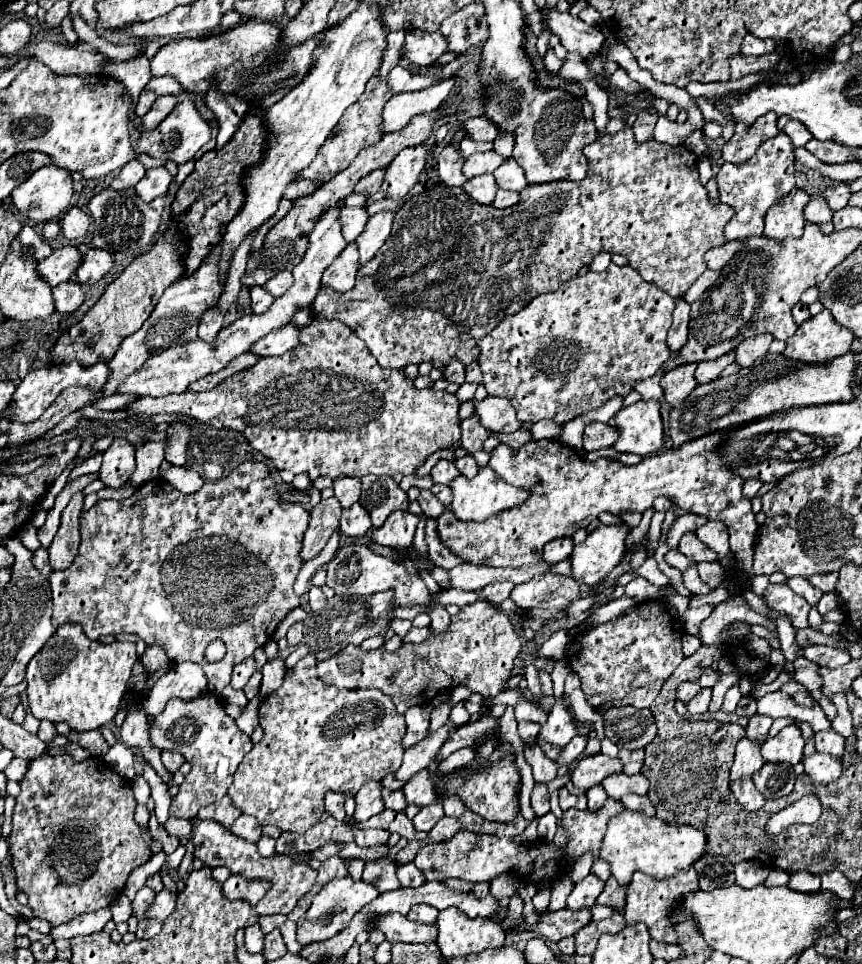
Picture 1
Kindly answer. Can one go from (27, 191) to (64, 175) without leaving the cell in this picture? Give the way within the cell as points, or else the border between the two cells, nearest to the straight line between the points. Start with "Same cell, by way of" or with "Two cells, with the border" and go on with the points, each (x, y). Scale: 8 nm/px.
Same cell, by way of (44, 181)

